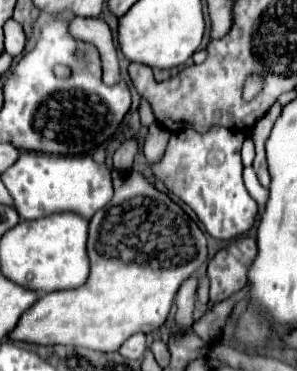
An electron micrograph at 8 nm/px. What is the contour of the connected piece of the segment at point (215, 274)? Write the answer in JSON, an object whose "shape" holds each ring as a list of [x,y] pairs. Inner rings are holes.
{"shape":[[[238,237],[210,259],[210,303],[220,303],[246,285],[254,257],[256,241],[252,237]]]}

